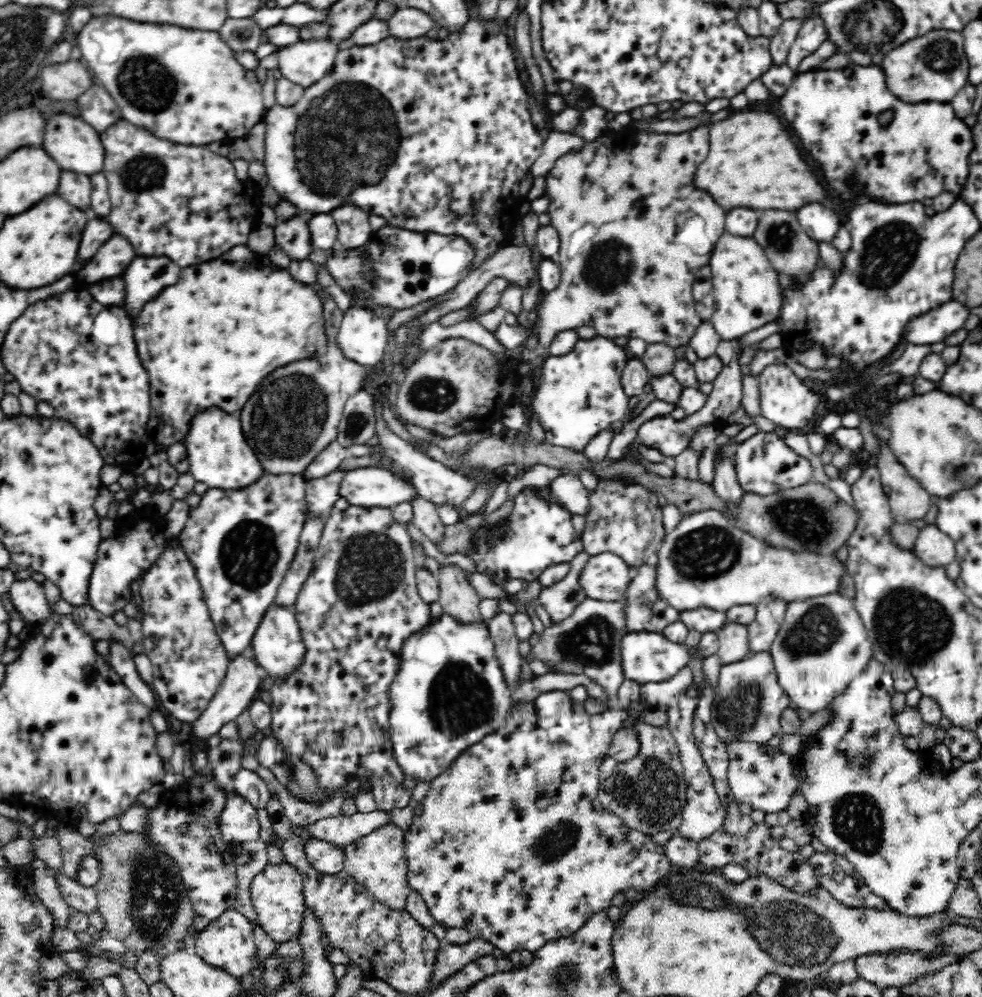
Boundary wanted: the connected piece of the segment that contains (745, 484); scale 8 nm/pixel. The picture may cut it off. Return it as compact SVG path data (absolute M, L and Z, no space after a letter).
M759 430L756 434L752 434L748 440L735 446L732 459L738 482L746 493L768 496L778 494L786 488L796 488L813 482L813 469L810 461L787 446L777 432Z

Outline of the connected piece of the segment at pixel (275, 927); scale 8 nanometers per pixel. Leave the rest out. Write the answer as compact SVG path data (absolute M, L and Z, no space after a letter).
M286 860L279 863L266 862L264 870L250 881L249 897L258 914L258 924L272 937L272 940L280 943L295 940L300 928L303 927L305 909L303 884L304 879L298 867Z

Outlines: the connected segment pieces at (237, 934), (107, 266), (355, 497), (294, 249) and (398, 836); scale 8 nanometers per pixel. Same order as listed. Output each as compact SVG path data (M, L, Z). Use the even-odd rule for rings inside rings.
M235 906L222 912L215 923L208 924L206 928L197 929L195 939L190 943L190 949L194 957L203 960L206 964L223 968L237 976L237 979L242 979L258 964L258 955L256 955L256 947L252 938L252 923Z
M116 234L102 244L98 254L80 270L78 278L84 282L98 282L118 277L136 256L128 238Z
M357 468L346 471L340 495L351 505L364 508L392 508L402 502L412 505L419 496L414 483L381 468Z
M294 216L286 222L278 220L272 228L272 239L290 255L290 258L304 260L314 248L309 228L310 218Z
M390 823L343 849L345 856L343 870L364 885L378 902L398 911L405 910L406 898L411 890L408 884L408 859L405 858L404 834L405 831L399 826Z

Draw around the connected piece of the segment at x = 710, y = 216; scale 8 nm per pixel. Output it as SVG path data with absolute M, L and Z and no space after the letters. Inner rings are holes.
M702 126L691 130L689 133L680 134L640 130L637 134L625 136L620 150L606 148L608 152L603 151L603 144L600 144L599 139L594 139L592 142L586 143L582 148L564 154L564 156L556 161L552 171L546 175L546 195L549 194L552 199L552 203L547 210L550 215L550 225L556 229L560 238L559 251L556 254L555 260L561 269L561 277L554 290L541 293L536 307L537 321L533 328L538 337L538 343L531 349L532 359L528 360L531 368L531 375L529 377L530 389L528 390L530 396L533 397L538 388L540 388L542 368L544 368L544 362L551 357L550 346L552 346L552 340L554 340L558 332L577 329L580 326L593 326L598 335L608 337L609 339L641 338L648 344L664 343L676 348L686 344L694 336L698 326L703 323L702 319L697 315L692 293L695 272L701 266L709 264L714 244L724 234L725 228L724 208L720 208L716 204L716 200L712 200L712 196L708 196L708 192L702 192L694 184L694 176L697 174L697 169L704 162L704 156L708 156L708 140L710 140L708 128L707 126ZM620 160L642 160L642 168L620 168Z

